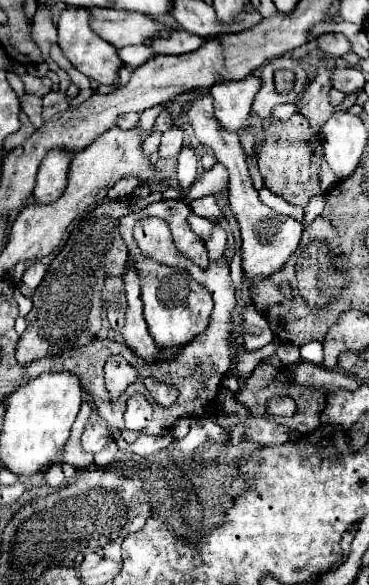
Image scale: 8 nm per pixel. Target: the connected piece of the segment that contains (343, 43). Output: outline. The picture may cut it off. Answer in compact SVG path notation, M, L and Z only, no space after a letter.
M324 33L324 35L320 35L318 37L318 47L324 53L332 55L332 57L340 57L340 55L352 51L350 41L342 33Z

